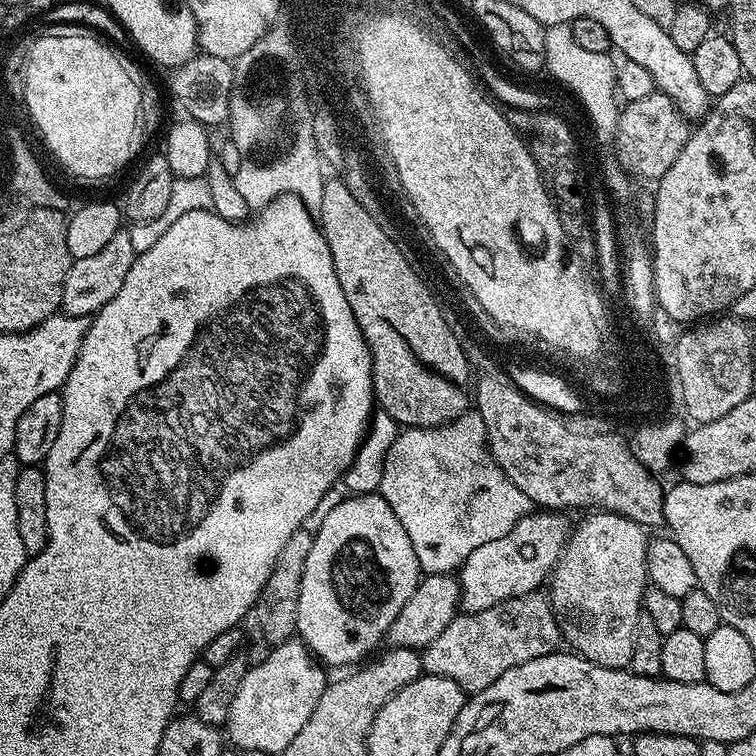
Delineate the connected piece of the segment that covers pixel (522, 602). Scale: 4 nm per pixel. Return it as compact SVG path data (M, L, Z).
M534 591L529 596L519 596L486 610L457 614L450 626L446 626L446 630L442 630L442 634L438 634L438 638L423 649L422 668L427 675L445 676L456 682L464 693L475 694L486 690L494 678L502 678L510 666L522 666L522 662L530 662L530 658L542 658L557 651L561 644L560 623L556 620L552 603L547 595Z

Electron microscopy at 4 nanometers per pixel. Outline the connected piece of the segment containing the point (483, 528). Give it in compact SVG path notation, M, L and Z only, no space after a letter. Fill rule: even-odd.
M469 410L458 419L443 424L440 428L416 428L416 546L414 554L418 554L421 573L430 576L455 573L460 565L466 562L466 558L470 558L470 554L474 554L474 550L478 550L478 546L484 545L485 542L494 542L494 538L502 538L506 534L510 534L510 530L514 530L517 522L533 511L533 508L532 500L526 498L526 494L522 494L522 490L518 490L518 486L514 486L514 482L510 482L510 478L506 478L506 474L492 459L492 453L488 450L486 422L482 422L479 412Z

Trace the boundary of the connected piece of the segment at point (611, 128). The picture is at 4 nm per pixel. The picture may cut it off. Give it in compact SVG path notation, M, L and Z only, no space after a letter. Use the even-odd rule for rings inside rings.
M571 24L551 25L544 33L544 41L546 42L544 55L546 72L549 72L558 83L565 84L580 99L580 104L588 111L588 120L598 135L615 137L622 111L616 90L617 61L611 60L608 52L594 54L593 51L583 48L574 39Z

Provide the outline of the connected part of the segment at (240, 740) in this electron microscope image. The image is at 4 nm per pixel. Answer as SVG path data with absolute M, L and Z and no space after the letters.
M293 638L275 645L266 662L249 667L246 678L242 678L242 686L238 686L238 694L234 694L234 703L230 705L227 739L229 736L244 754L252 750L283 754L298 730L306 726L306 718L314 714L318 698L322 698L326 683L323 671L303 640Z

